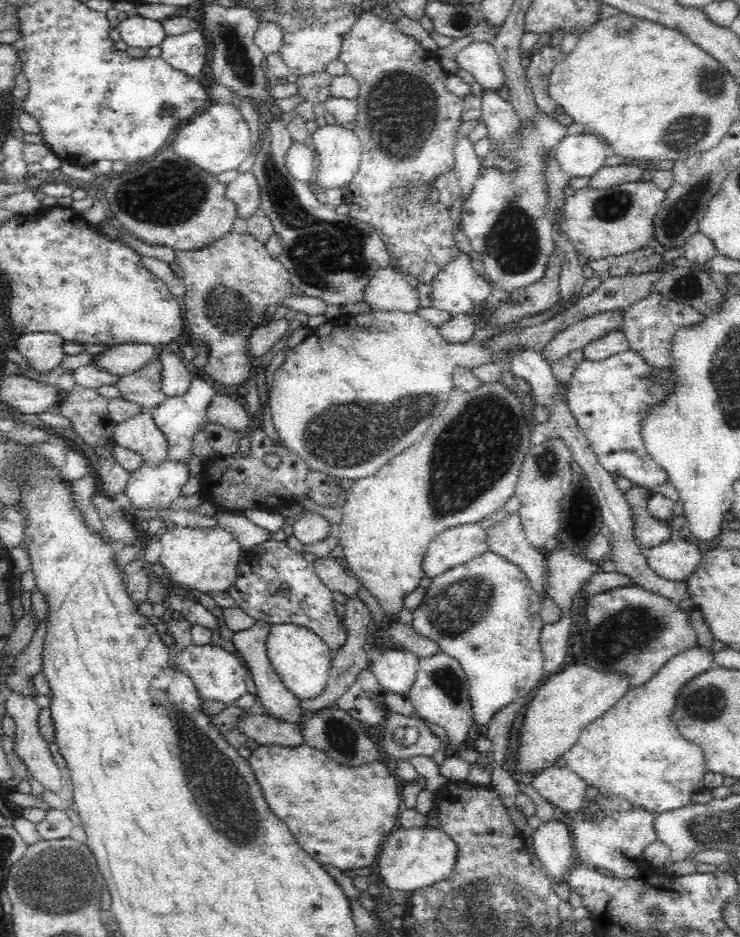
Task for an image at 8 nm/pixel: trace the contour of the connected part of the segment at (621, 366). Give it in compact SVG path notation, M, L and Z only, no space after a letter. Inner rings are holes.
M635 350L619 352L600 362L584 359L580 362L571 378L571 385L566 390L567 403L577 420L579 429L586 435L591 449L598 457L599 464L611 475L622 476L636 484L636 486L653 492L653 488L662 484L671 483L666 471L650 456L641 435L644 411L662 403L667 398L667 392L675 386L675 374L668 368L656 368L647 365L642 356Z

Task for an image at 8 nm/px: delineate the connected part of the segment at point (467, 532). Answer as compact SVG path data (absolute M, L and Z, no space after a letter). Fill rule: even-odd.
M478 523L443 530L429 544L422 569L431 579L490 550L486 531Z

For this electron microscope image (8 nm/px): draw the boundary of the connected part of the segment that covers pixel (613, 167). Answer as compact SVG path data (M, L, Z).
M611 160L596 171L588 186L597 189L622 182L638 181L643 171L644 167L640 163Z

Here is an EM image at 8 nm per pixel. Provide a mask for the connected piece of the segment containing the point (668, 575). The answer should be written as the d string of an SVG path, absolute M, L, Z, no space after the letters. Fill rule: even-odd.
M667 540L644 552L647 566L658 577L670 581L687 581L702 562L702 551L700 546L684 540Z

